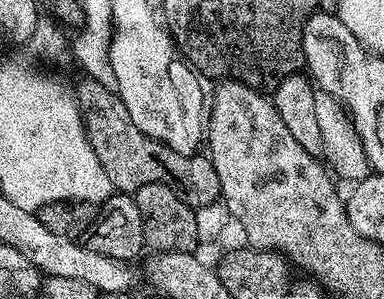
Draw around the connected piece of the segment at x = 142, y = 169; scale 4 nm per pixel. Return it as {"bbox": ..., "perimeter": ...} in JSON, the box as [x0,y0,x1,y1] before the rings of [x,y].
{"bbox":[74,79,221,210],"perimeter":[[[89,79],[82,81],[74,89],[76,104],[80,106],[80,120],[84,122],[90,147],[94,149],[94,155],[98,155],[98,163],[102,163],[102,171],[106,171],[113,190],[135,194],[146,183],[162,183],[170,187],[182,203],[195,210],[221,200],[218,171],[214,171],[211,157],[179,153],[138,131],[130,119],[130,111],[126,111],[122,99],[111,88]]]}

